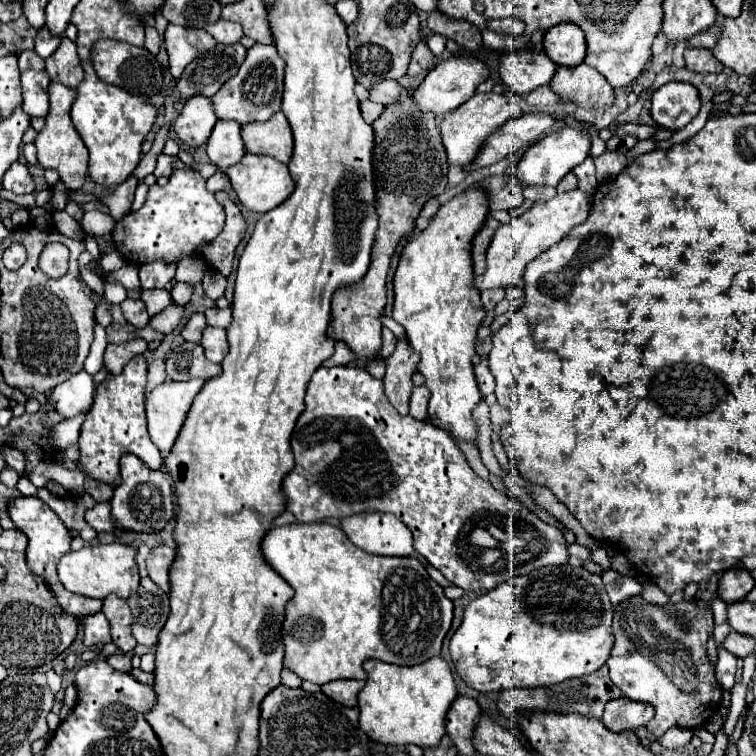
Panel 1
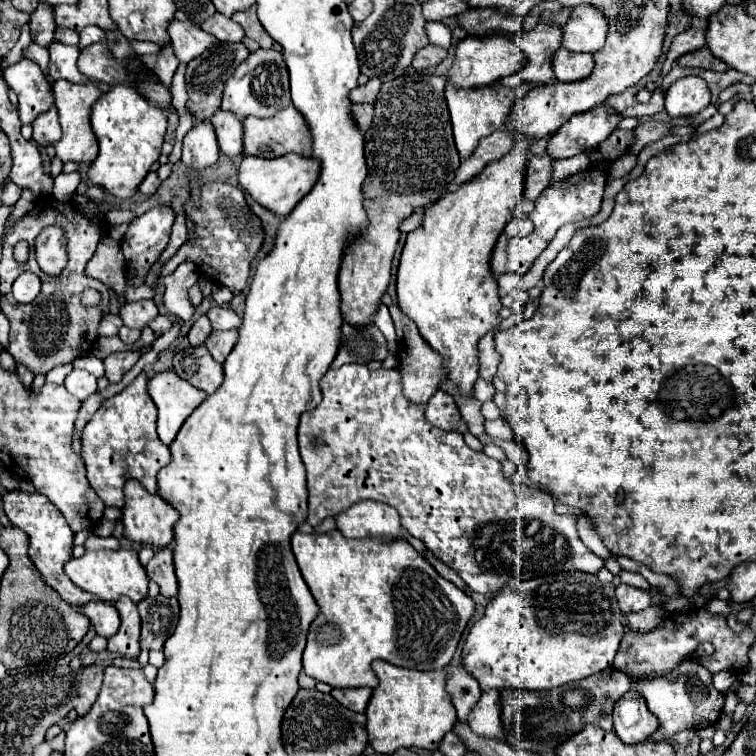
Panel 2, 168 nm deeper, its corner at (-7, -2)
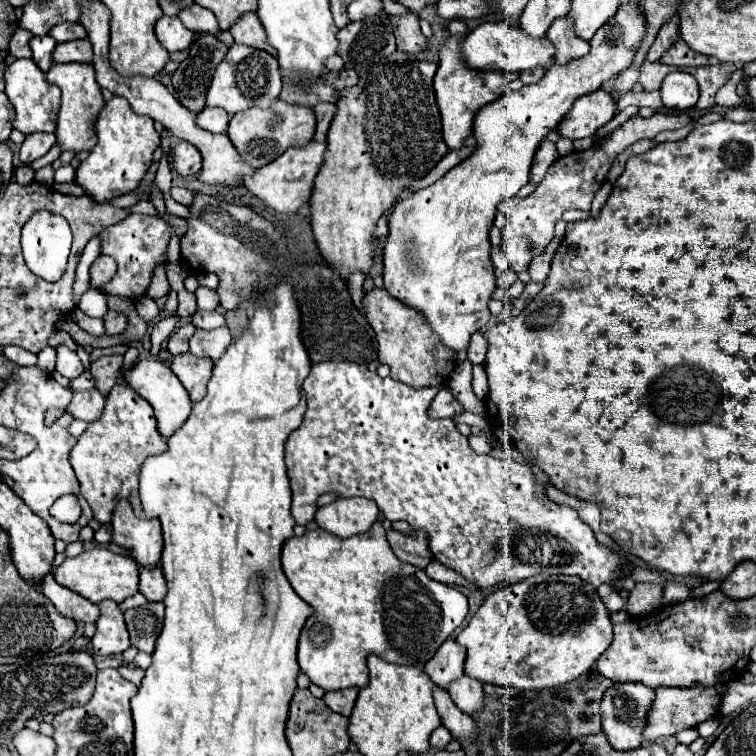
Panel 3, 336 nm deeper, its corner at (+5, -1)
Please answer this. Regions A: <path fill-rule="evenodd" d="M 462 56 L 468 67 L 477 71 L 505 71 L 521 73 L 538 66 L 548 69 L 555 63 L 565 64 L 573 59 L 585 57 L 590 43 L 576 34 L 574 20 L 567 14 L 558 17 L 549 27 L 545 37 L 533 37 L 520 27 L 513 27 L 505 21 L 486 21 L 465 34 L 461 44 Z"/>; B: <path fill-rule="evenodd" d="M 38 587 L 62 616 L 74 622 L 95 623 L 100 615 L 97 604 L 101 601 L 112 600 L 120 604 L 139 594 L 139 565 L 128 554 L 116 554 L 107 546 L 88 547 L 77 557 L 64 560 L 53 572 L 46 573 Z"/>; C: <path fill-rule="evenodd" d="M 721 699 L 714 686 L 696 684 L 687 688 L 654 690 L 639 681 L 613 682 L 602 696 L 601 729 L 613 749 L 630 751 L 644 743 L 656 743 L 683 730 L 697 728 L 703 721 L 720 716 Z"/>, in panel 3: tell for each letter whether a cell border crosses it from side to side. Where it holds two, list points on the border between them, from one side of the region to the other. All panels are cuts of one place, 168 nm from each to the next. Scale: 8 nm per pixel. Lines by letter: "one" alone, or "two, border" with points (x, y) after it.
A: two, border (546, 36), (554, 46), (553, 59), (555, 61)
B: two, border (53, 572), (52, 576), (60, 584), (96, 604)
C: two, border (655, 690), (651, 709), (648, 712), (646, 724), (642, 731), (644, 742)

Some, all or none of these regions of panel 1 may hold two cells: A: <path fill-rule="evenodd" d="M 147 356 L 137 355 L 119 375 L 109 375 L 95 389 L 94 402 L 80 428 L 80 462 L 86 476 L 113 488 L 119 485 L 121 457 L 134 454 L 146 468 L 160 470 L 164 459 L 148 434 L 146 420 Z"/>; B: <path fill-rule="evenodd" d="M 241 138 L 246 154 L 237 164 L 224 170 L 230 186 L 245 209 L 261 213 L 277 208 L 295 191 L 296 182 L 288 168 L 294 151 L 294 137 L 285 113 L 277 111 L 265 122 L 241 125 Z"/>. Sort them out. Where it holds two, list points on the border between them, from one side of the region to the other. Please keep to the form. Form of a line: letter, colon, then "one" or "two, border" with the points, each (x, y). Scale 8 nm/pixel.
A: one
B: two, border (246, 153), (271, 155), (282, 163), (287, 164)

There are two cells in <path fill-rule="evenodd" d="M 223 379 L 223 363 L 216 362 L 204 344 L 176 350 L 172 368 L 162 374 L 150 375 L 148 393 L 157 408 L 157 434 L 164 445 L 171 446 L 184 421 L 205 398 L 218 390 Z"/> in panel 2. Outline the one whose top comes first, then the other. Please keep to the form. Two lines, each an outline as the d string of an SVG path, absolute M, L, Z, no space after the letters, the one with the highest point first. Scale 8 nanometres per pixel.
M204 344L176 350L172 369L180 378L208 395L216 392L224 379L223 363L216 362Z
M172 368L150 375L148 393L157 408L157 434L170 447L180 427L209 395L176 375Z

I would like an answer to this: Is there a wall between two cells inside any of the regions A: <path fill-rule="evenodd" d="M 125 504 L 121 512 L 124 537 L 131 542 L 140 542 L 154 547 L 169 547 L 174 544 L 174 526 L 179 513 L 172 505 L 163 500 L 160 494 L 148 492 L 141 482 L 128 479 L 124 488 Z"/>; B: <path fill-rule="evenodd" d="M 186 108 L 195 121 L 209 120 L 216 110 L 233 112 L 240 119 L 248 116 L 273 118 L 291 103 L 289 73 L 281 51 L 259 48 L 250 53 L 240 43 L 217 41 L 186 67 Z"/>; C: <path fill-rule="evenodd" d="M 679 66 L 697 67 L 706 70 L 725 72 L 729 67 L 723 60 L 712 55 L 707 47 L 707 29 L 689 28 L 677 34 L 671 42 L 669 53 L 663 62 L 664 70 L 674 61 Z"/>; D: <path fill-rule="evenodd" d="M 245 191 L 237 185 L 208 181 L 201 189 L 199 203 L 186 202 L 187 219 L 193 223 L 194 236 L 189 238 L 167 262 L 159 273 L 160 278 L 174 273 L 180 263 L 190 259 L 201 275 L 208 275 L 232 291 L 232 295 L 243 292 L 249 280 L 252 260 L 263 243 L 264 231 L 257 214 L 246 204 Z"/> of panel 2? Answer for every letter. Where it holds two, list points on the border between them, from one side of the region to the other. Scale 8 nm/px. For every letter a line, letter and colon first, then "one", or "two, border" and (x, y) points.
A: one
B: two, border (250, 53), (235, 68), (224, 83), (220, 99), (221, 108)
C: two, border (706, 47), (700, 47), (683, 53), (676, 59)
D: one

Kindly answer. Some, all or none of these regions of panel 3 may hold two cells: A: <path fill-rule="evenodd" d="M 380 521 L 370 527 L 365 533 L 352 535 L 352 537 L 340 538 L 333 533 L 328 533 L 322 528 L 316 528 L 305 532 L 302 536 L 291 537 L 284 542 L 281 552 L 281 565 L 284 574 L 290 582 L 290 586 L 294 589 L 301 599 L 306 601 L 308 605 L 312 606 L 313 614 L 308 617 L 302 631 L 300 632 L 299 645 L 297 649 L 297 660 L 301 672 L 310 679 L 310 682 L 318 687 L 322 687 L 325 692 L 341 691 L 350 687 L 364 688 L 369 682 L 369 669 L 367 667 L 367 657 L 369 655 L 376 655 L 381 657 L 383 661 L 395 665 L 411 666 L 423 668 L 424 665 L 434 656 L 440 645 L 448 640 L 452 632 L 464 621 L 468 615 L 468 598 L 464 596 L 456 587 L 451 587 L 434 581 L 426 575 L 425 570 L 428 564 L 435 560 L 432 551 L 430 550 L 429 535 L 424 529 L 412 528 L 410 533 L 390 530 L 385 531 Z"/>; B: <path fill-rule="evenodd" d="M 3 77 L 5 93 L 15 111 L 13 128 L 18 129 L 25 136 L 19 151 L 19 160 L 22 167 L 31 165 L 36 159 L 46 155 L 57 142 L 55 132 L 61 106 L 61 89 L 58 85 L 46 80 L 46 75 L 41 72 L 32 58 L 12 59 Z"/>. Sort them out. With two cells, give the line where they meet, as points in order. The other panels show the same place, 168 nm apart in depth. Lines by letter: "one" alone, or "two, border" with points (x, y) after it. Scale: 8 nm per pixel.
A: two, border (387, 531), (385, 536), (391, 550), (403, 562), (409, 562), (424, 570)
B: two, border (54, 134), (52, 132), (34, 132), (25, 136)

